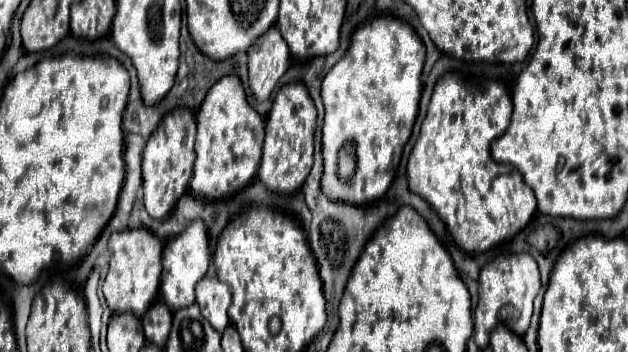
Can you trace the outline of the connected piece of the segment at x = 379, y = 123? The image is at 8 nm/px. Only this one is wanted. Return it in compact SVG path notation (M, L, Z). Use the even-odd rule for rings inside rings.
M380 16L356 28L348 52L322 80L322 100L326 110L322 126L322 190L328 198L334 202L348 202L350 206L368 206L388 192L398 170L402 150L412 136L422 92L422 68L424 46L406 20Z

